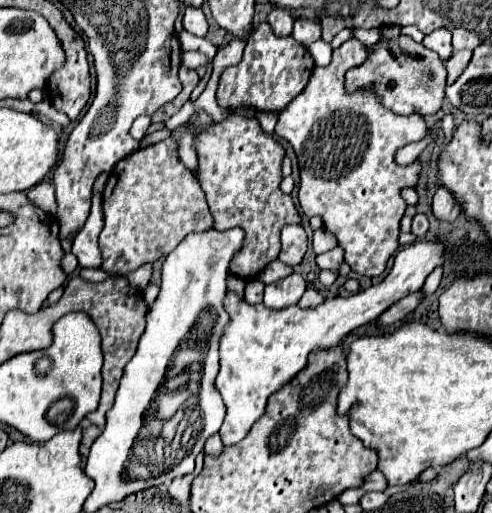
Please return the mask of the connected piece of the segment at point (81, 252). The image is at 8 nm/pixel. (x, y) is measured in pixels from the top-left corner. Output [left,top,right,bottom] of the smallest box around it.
[72,197,102,267]

